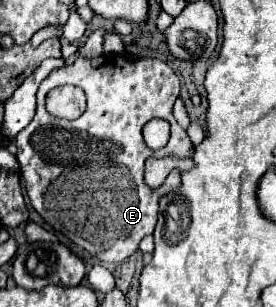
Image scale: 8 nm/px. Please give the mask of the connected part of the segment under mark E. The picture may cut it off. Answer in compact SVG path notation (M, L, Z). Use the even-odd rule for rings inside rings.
M100 55L94 59L76 59L76 63L52 71L38 89L38 109L32 119L32 123L18 133L16 137L16 161L20 165L20 173L26 185L26 193L30 199L30 205L42 215L42 219L52 225L56 231L64 233L72 243L88 251L92 257L100 259L102 263L122 263L126 261L140 245L140 241L154 233L156 221L158 221L158 199L178 187L178 169L172 169L166 177L164 185L158 189L150 189L144 183L144 161L152 157L164 157L164 155L192 155L192 143L186 135L186 131L178 125L178 121L172 115L174 101L180 95L180 79L176 71L160 61L160 59L126 59L122 55ZM60 85L76 85L86 91L86 111L74 119L58 119L52 117L46 107L44 99L50 89ZM150 119L166 119L170 123L170 139L162 149L150 149L144 143L142 127Z

